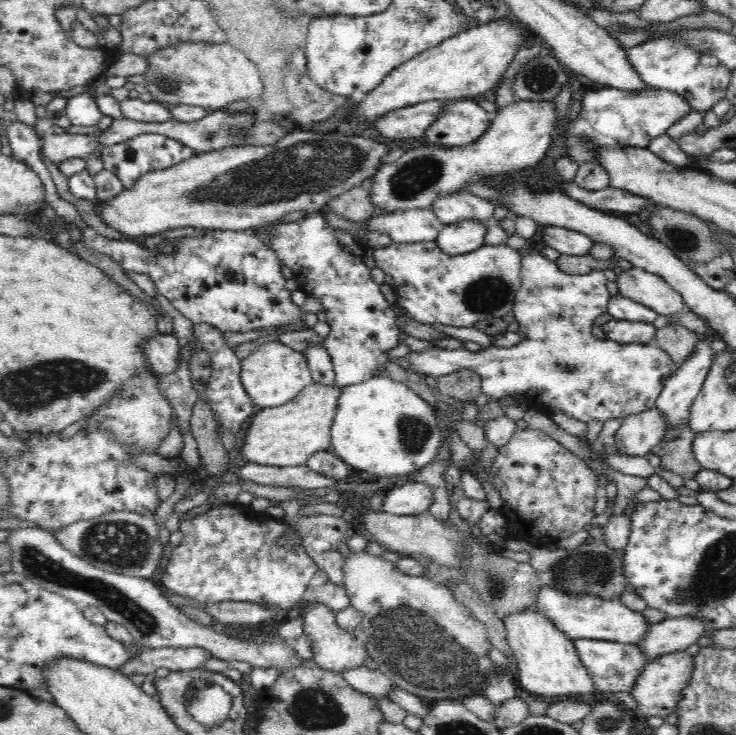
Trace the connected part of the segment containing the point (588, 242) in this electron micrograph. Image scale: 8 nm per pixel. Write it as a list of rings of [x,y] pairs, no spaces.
[[[546,225],[541,233],[546,245],[558,250],[562,255],[590,255],[594,243],[589,236],[568,227]]]

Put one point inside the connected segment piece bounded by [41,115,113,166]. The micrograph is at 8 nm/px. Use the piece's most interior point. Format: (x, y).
(57, 147)

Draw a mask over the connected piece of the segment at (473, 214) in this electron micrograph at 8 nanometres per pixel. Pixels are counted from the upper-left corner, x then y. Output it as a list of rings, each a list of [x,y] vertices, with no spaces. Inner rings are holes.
[[[467,190],[454,193],[436,200],[431,207],[440,222],[448,225],[458,221],[474,220],[487,224],[494,219],[495,204],[474,196]]]

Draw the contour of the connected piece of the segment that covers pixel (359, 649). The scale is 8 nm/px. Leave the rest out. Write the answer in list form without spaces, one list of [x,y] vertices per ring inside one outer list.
[[[303,602],[299,609],[304,619],[304,633],[312,640],[311,648],[314,655],[311,660],[320,668],[340,672],[349,668],[366,667],[364,660],[370,656],[367,653],[365,641],[362,637],[355,639],[354,632],[338,627],[335,615],[328,606],[318,602]]]

